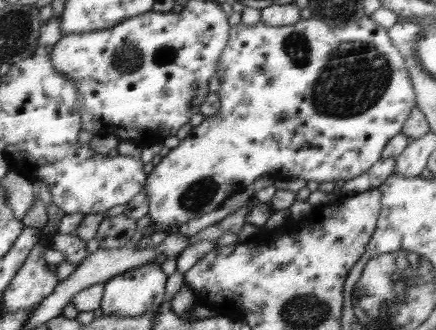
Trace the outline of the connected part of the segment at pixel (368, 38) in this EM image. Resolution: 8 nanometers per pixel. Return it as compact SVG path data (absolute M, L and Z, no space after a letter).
M369 16L351 20L342 24L330 24L320 18L310 17L289 25L268 25L259 21L253 25L241 23L231 26L231 38L223 50L218 64L219 100L221 107L212 116L201 117L191 128L191 133L182 139L179 145L172 148L159 164L147 175L147 188L143 191L149 196L149 217L154 224L161 224L165 230L173 226L181 226L192 218L199 218L207 212L219 208L219 202L225 202L229 196L237 194L239 188L249 186L253 180L263 175L281 174L281 178L304 178L306 181L336 182L351 180L370 170L379 159L386 146L403 128L411 109L417 104L413 78L406 64L404 53L391 44L387 29L378 25Z

